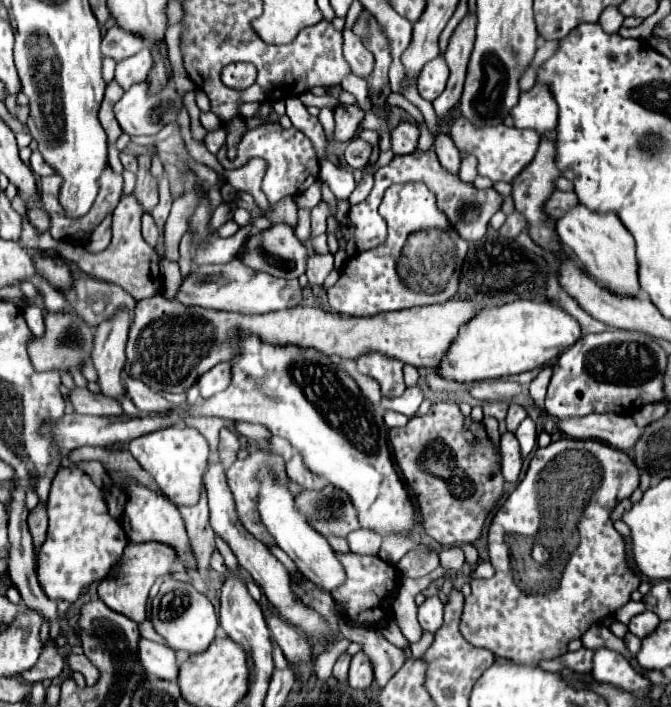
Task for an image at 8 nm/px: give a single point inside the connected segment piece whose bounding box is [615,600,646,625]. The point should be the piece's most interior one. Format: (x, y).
(632, 608)

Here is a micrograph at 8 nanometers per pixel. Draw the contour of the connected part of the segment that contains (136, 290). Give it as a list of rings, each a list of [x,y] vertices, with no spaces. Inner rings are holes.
[[[131,193],[123,197],[117,209],[113,211],[113,239],[105,251],[89,253],[81,245],[69,245],[63,241],[57,245],[57,251],[63,259],[77,263],[77,267],[85,271],[87,275],[93,275],[101,281],[109,281],[123,287],[137,301],[153,297],[161,289],[161,257],[157,257],[157,251],[149,247],[141,237],[141,215],[143,215],[141,203]]]

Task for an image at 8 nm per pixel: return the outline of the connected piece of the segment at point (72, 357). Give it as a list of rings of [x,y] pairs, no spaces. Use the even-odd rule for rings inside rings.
[[[45,311],[45,333],[41,337],[29,339],[29,359],[35,367],[35,371],[75,371],[91,361],[93,351],[93,329],[77,315],[77,313],[51,313]]]

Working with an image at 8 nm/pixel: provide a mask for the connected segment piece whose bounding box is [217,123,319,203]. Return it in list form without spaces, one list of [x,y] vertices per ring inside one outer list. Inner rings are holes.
[[[263,123],[255,129],[249,129],[243,135],[243,141],[237,145],[235,159],[227,159],[225,153],[227,153],[227,147],[223,145],[217,151],[217,161],[225,169],[237,169],[245,165],[251,157],[261,157],[267,161],[267,173],[263,177],[263,193],[267,195],[269,203],[277,203],[285,195],[299,195],[301,191],[311,187],[319,175],[319,163],[311,141],[299,129],[295,127],[283,129],[279,123]]]

